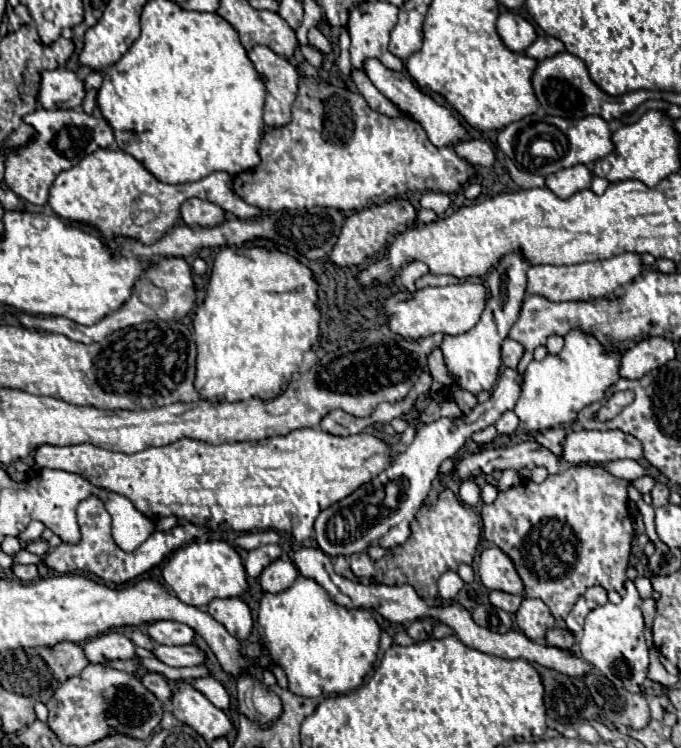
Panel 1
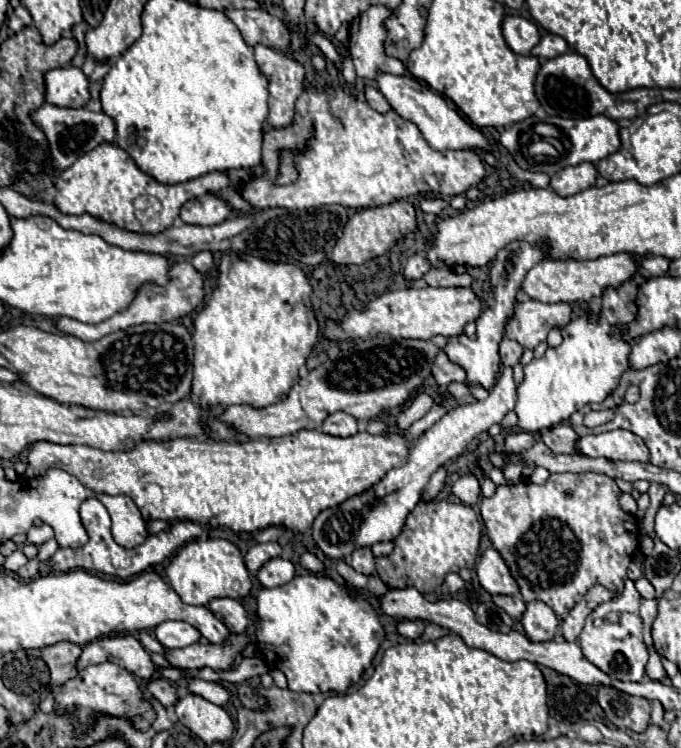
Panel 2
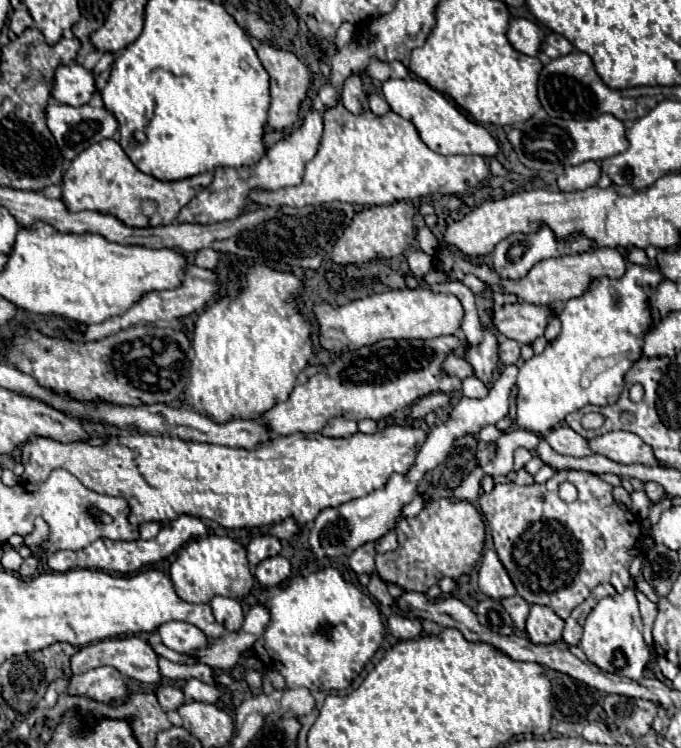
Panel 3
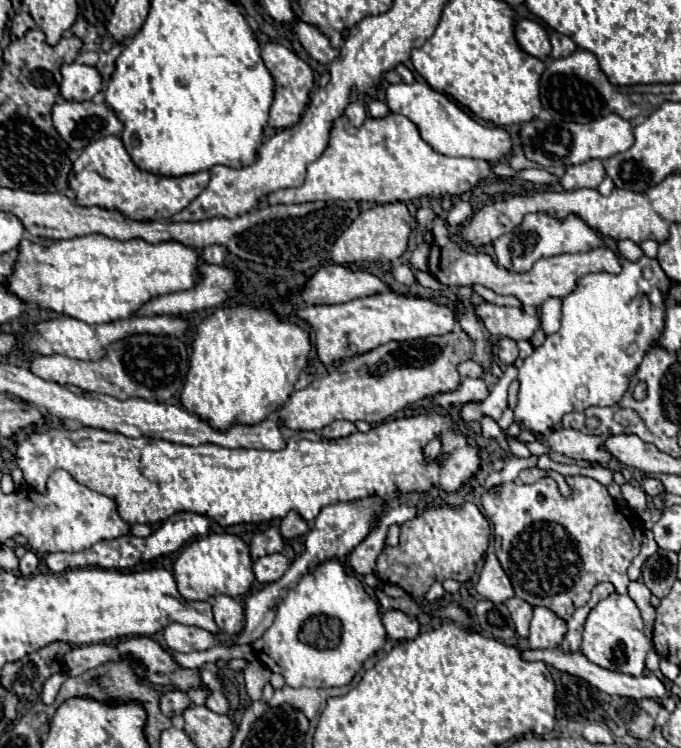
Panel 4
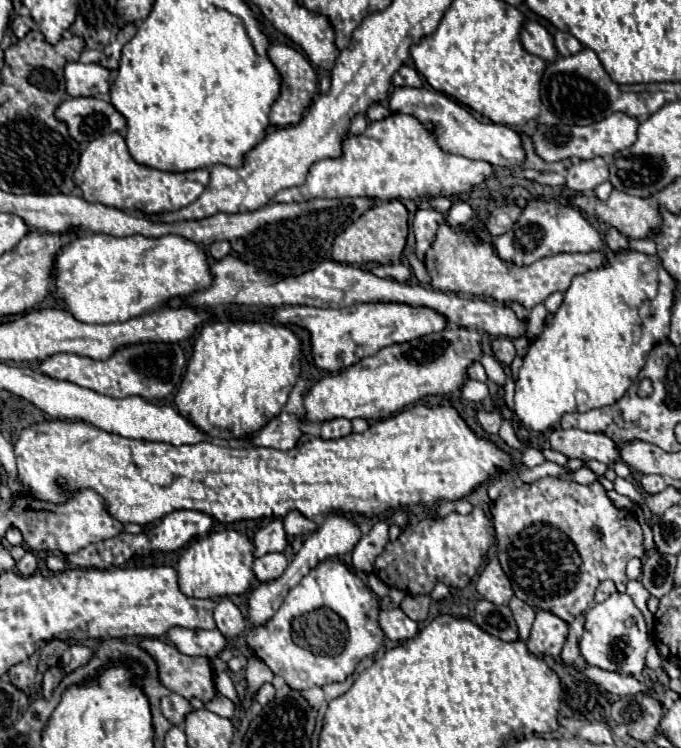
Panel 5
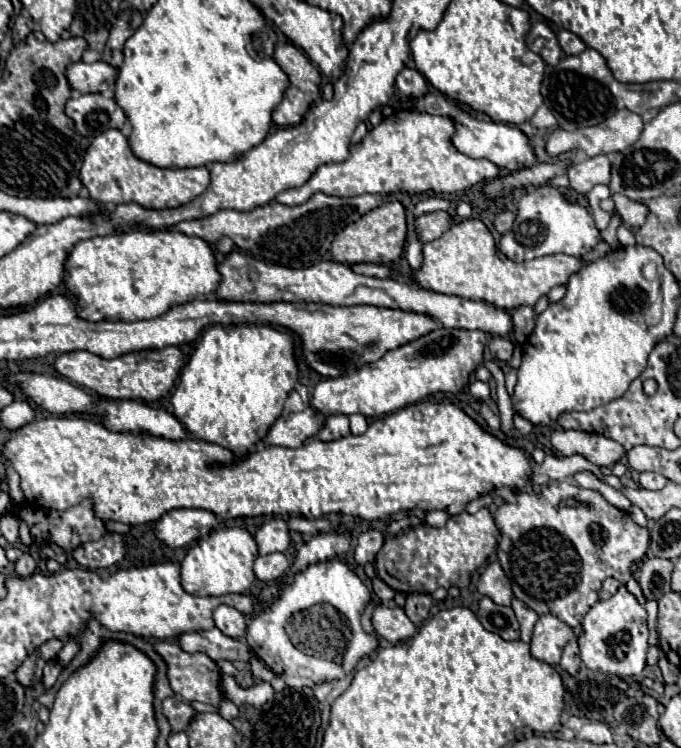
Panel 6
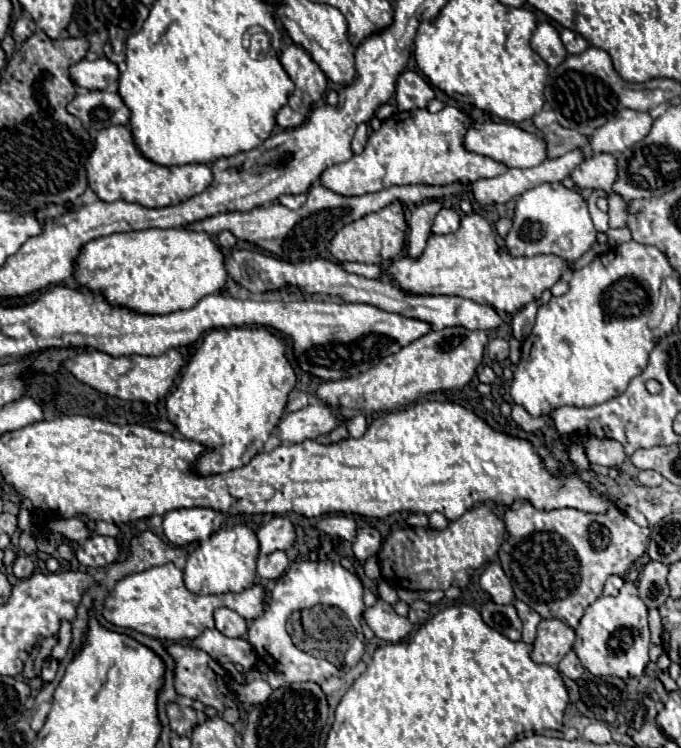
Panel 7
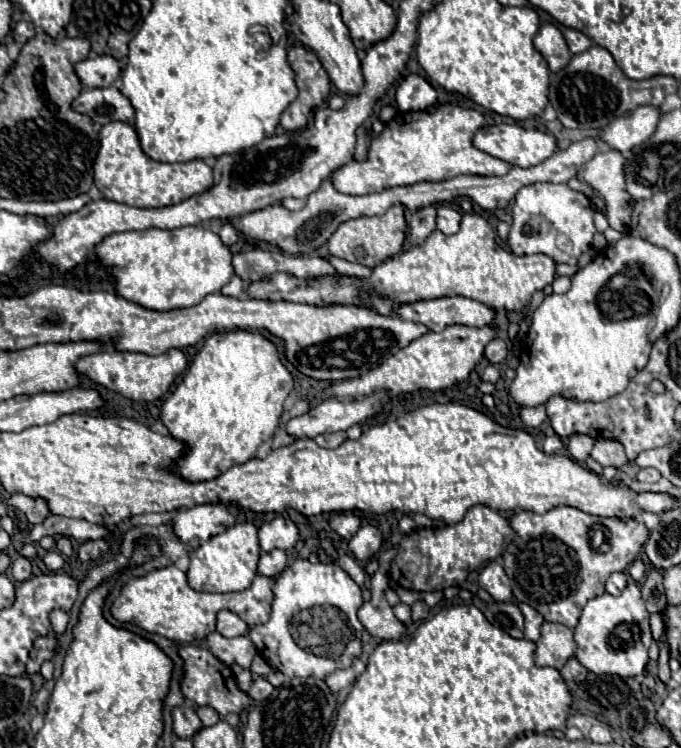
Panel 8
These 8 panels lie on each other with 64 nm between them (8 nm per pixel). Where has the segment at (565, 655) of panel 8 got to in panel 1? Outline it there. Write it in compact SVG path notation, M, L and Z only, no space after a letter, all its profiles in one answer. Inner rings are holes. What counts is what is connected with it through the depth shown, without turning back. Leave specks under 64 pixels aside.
M524 598L522 606L516 614L516 622L520 630L534 642L544 642L548 628L554 626L554 616L542 600Z

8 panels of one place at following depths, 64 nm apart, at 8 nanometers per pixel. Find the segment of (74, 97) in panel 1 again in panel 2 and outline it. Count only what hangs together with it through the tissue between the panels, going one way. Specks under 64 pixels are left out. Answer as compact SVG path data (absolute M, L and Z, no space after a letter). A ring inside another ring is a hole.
M64 66L46 74L46 102L54 106L82 108L90 100L90 80L76 66Z

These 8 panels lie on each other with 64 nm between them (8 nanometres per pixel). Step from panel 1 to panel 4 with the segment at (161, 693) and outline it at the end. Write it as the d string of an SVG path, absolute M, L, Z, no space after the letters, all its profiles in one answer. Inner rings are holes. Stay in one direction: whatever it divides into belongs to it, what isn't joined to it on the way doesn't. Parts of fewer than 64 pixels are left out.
M166 690L160 698L160 708L162 712L172 718L172 716L180 716L184 712L184 708L188 708L192 702L188 698L186 692L180 692L180 690Z

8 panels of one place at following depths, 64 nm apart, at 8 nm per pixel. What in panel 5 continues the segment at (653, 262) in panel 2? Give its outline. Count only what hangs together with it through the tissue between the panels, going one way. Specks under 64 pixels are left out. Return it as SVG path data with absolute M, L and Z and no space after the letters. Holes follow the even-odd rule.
M612 226L606 230L606 244L608 244L608 248L612 252L624 252L624 250L628 250L628 240L616 228L612 228Z

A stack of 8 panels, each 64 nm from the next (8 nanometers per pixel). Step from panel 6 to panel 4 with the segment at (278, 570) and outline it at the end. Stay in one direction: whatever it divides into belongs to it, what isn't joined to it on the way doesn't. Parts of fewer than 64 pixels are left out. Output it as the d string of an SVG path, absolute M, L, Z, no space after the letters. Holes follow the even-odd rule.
M268 554L254 562L254 574L256 574L258 582L270 584L270 582L276 582L278 578L282 578L282 574L288 570L288 566L290 566L290 562L286 560L284 554Z

